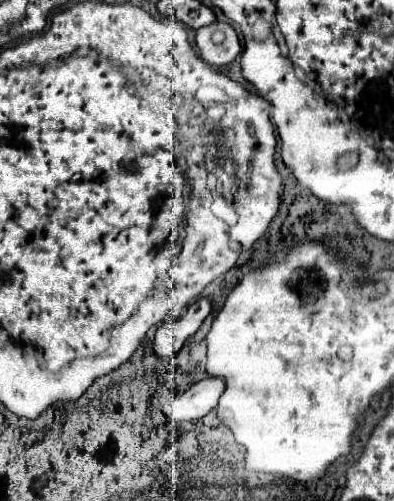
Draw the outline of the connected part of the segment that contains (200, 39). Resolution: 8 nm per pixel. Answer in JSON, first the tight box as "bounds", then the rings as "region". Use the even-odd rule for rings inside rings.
{"bounds":[197,21,241,67],"region":[[[213,21],[207,27],[201,27],[197,31],[197,47],[199,47],[199,55],[203,61],[211,63],[213,67],[223,67],[229,65],[241,51],[239,45],[239,37],[235,33],[235,29],[227,23],[227,21]],[[211,33],[223,33],[223,41],[221,43],[213,43]]]}

